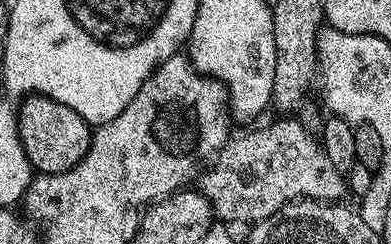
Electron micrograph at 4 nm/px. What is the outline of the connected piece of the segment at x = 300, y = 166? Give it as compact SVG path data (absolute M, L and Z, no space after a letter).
M283 116L280 122L271 122L260 130L251 130L248 134L232 137L219 151L217 157L202 171L197 182L199 193L209 200L216 219L224 223L247 222L254 224L273 216L281 207L301 198L314 198L316 202L338 203L342 194L348 193L345 174L333 168L323 143L315 138L295 119L295 116Z

